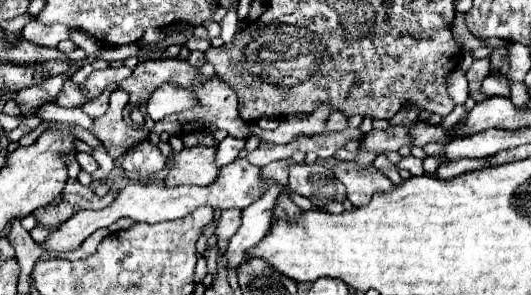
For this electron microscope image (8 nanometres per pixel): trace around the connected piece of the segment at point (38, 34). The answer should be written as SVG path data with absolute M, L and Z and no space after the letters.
M30 18L30 22L28 22L28 24L24 26L24 30L22 30L22 34L24 34L26 40L36 42L36 44L40 44L40 46L56 46L58 42L70 38L70 36L68 36L70 32L72 32L72 30L66 28L64 24L42 26L42 24L38 24L36 18Z

